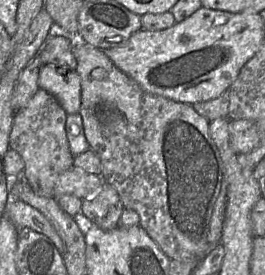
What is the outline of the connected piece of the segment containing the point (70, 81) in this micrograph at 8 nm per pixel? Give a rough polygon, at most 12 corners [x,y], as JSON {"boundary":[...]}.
{"boundary":[[44,64],[38,85],[67,114],[79,113],[81,79],[76,70]]}

